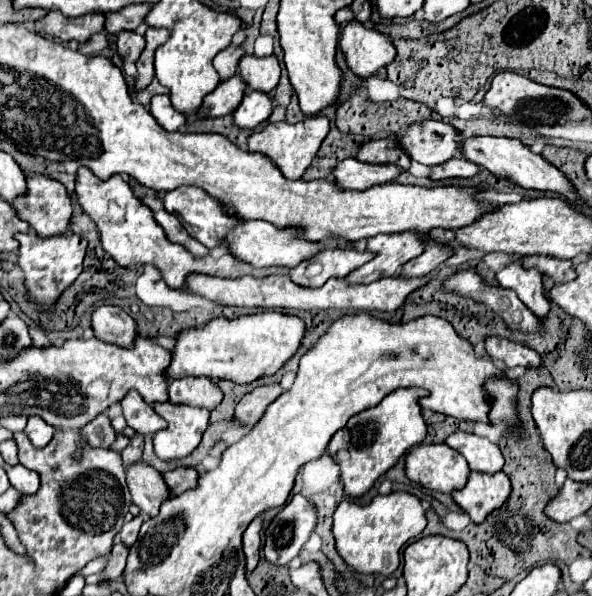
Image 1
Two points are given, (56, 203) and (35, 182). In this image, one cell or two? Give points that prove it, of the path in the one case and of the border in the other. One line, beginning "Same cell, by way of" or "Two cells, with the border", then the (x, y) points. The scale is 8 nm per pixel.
Same cell, by way of (49, 189)

